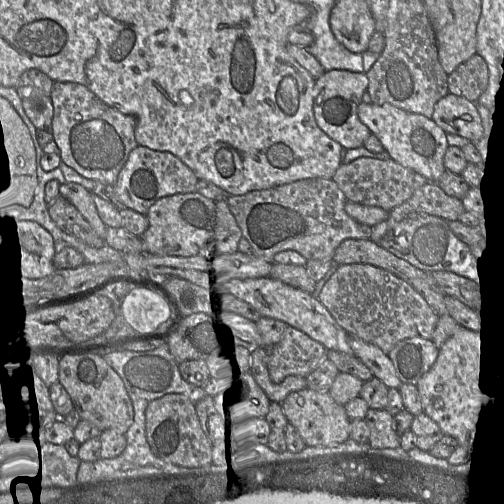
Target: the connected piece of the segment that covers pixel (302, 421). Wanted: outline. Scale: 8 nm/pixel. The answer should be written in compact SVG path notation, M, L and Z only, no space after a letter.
M306 387L290 393L281 405L289 423L300 432L308 447L337 446L350 439L351 420L345 407L335 402L327 392L319 392Z

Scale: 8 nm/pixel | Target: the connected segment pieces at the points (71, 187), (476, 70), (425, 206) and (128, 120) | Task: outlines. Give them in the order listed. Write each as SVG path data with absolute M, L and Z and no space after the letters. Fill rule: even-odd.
M65 182L60 185L60 194L80 211L97 235L104 239L108 227L98 214L92 192L78 183Z
M476 53L450 73L448 89L450 93L476 103L489 81L490 65L485 58Z
M432 182L419 187L406 202L414 213L433 215L447 221L459 220L465 210L461 199L448 195Z
M54 82L50 97L54 110L51 131L62 162L88 179L113 185L129 153L138 145L136 118L110 107L78 83Z

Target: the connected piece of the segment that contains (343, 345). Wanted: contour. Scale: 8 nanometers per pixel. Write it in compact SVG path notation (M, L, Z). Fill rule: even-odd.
M268 276L235 281L231 284L229 293L249 303L260 317L283 321L320 342L327 350L353 354L349 344L349 334L338 324L319 299L311 293Z

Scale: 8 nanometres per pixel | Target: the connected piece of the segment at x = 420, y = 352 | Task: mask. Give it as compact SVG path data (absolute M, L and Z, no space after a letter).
M412 337L397 343L388 355L401 381L417 384L435 363L439 350L432 339Z

